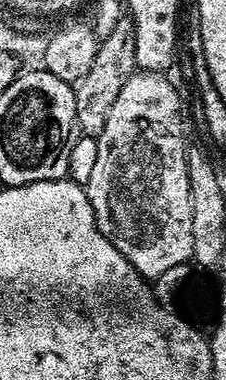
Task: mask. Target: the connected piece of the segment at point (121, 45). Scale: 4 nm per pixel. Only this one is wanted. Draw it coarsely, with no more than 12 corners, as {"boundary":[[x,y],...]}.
{"boundary":[[122,17],[75,84],[76,126],[99,139],[136,74],[134,25]]}

